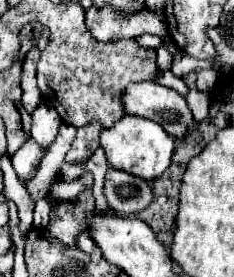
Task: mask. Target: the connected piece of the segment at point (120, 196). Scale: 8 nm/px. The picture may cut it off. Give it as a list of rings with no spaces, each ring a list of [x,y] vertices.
[[[110,167],[104,177],[104,197],[118,215],[134,215],[152,201],[152,189],[148,181]]]

